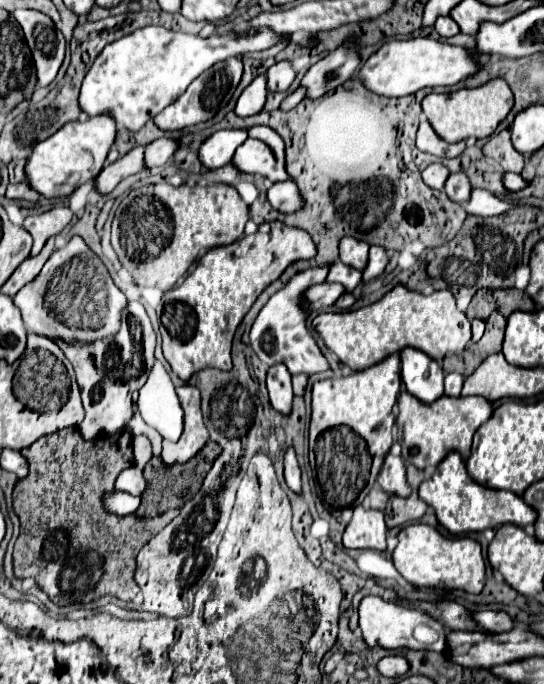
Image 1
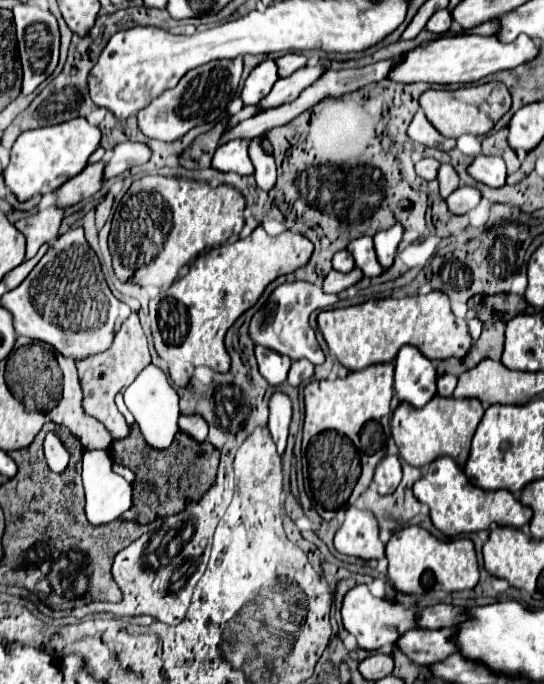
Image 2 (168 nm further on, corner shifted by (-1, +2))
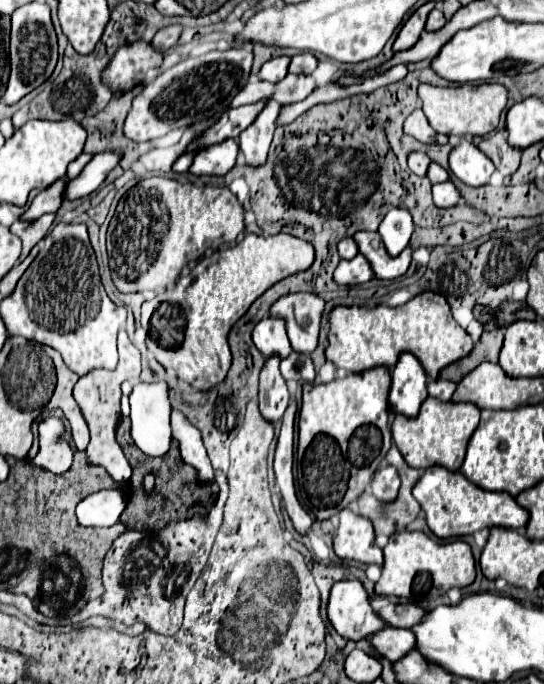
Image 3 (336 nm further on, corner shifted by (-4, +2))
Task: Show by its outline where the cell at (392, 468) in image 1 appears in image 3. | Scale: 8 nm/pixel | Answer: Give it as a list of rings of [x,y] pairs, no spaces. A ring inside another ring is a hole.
[[[388,464],[380,466],[370,482],[370,492],[384,504],[388,504],[396,498],[398,488],[400,488],[400,478],[398,478],[396,470],[392,470],[392,466],[388,466]]]

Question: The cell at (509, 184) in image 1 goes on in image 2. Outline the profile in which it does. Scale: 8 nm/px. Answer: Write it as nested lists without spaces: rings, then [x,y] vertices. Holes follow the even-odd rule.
[[[477,156],[469,166],[469,174],[491,188],[501,188],[507,182],[505,162],[495,156]]]

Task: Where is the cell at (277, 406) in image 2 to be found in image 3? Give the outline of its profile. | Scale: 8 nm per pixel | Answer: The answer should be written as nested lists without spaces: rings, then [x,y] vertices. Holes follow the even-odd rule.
[[[272,354],[264,360],[264,366],[260,370],[258,404],[260,404],[260,414],[268,420],[282,418],[288,406],[288,388],[278,370],[280,360],[282,358],[278,354]]]

